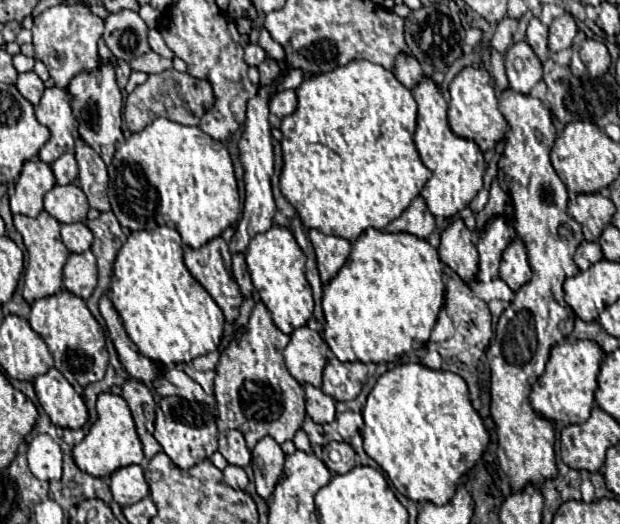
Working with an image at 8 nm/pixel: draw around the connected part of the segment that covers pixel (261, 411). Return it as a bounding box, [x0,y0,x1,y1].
[214,301,306,449]

